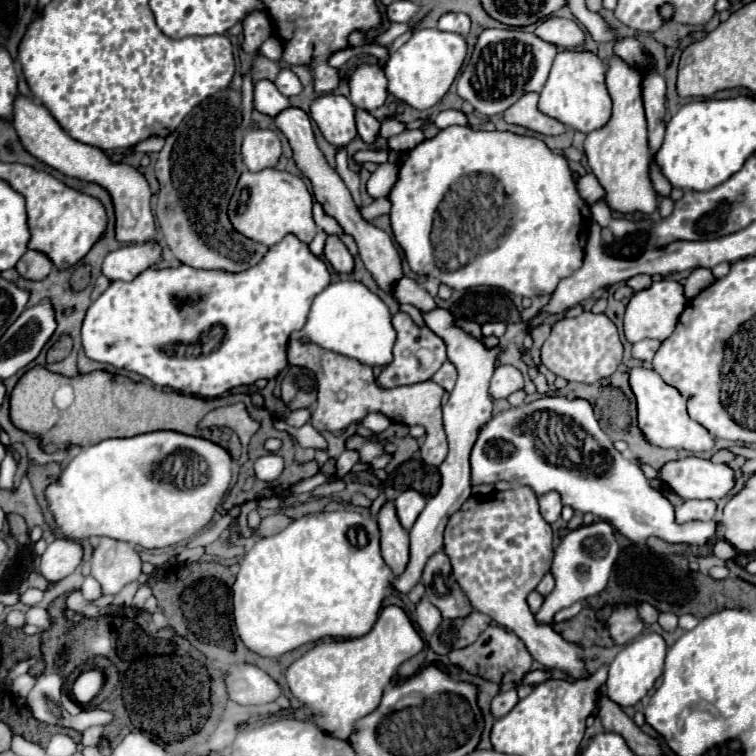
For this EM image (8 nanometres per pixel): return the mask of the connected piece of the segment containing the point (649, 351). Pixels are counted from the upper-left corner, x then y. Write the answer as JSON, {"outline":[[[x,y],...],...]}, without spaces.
{"outline":[[[641,340],[641,342],[635,342],[633,344],[633,358],[635,360],[641,360],[645,366],[651,364],[655,352],[659,350],[661,346],[661,340]]]}

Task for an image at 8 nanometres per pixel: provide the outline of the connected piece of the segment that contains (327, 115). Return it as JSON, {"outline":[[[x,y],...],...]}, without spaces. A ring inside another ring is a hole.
{"outline":[[[323,94],[311,104],[311,118],[329,144],[345,146],[357,136],[355,106],[339,94]]]}

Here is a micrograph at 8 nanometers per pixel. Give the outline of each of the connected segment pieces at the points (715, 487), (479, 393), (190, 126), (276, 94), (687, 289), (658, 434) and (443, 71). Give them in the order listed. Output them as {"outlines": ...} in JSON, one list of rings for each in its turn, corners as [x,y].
{"outlines":[[[[681,458],[667,462],[661,470],[667,486],[681,498],[721,500],[735,486],[735,470],[703,458]]],[[[437,308],[433,312],[423,314],[425,324],[439,336],[445,340],[447,344],[447,354],[449,360],[455,364],[459,378],[455,388],[449,394],[447,404],[443,406],[443,424],[445,424],[445,434],[449,440],[449,456],[445,458],[445,462],[439,466],[441,472],[441,488],[437,492],[437,496],[427,500],[425,510],[419,514],[417,522],[413,524],[413,528],[409,530],[411,536],[411,558],[409,558],[409,568],[395,578],[393,588],[407,594],[413,584],[417,584],[417,580],[421,578],[421,572],[425,568],[425,562],[429,560],[429,556],[433,552],[437,552],[443,546],[443,532],[445,526],[451,518],[453,512],[457,512],[461,508],[461,504],[471,496],[471,468],[469,468],[469,454],[473,450],[473,444],[479,436],[479,430],[489,422],[491,418],[491,410],[493,404],[489,400],[489,380],[493,376],[493,368],[499,356],[499,348],[485,348],[479,340],[471,338],[469,334],[465,334],[453,320],[453,314],[449,310]]],[[[231,88],[217,92],[205,102],[201,102],[199,106],[195,106],[185,116],[185,120],[165,138],[165,144],[155,162],[155,176],[161,184],[155,216],[159,220],[167,248],[181,264],[193,268],[225,268],[227,272],[241,272],[249,268],[249,264],[257,264],[257,260],[261,260],[261,256],[265,254],[263,244],[253,242],[243,234],[235,232],[227,218],[229,198],[239,180],[237,176],[241,176],[243,172],[243,162],[239,152],[241,140],[243,140],[241,92],[235,92]]],[[[259,80],[255,82],[255,108],[267,116],[275,116],[281,108],[289,108],[289,100],[271,80]]],[[[697,268],[697,270],[693,270],[689,276],[687,276],[687,280],[685,280],[684,294],[689,298],[689,300],[693,299],[693,296],[697,296],[703,288],[707,288],[711,282],[713,282],[715,278],[713,278],[713,274],[707,270],[707,268]]],[[[633,368],[629,384],[637,398],[637,418],[645,438],[661,448],[683,448],[689,452],[707,452],[713,450],[715,438],[703,428],[699,422],[691,420],[685,408],[685,400],[675,386],[663,382],[663,378],[655,370],[647,368]]],[[[421,28],[413,32],[413,36],[399,50],[391,54],[385,66],[389,92],[417,110],[427,110],[445,96],[457,72],[461,70],[465,54],[467,54],[467,42],[461,34],[441,32],[437,28]]]]}

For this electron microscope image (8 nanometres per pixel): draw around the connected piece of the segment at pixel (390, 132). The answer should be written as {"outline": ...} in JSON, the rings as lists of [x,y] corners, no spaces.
{"outline":[[[383,120],[383,124],[381,124],[381,136],[383,138],[391,138],[391,136],[395,136],[395,134],[401,134],[401,132],[405,132],[407,130],[407,126],[405,126],[405,122],[399,122],[399,120]]]}

